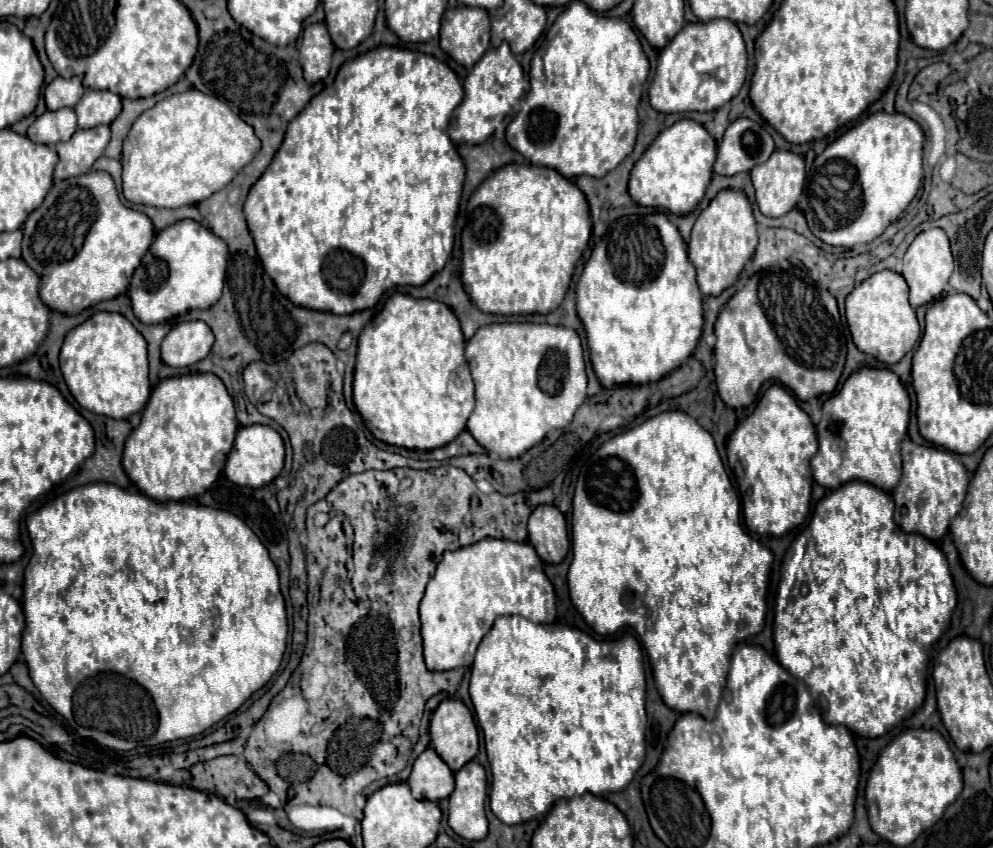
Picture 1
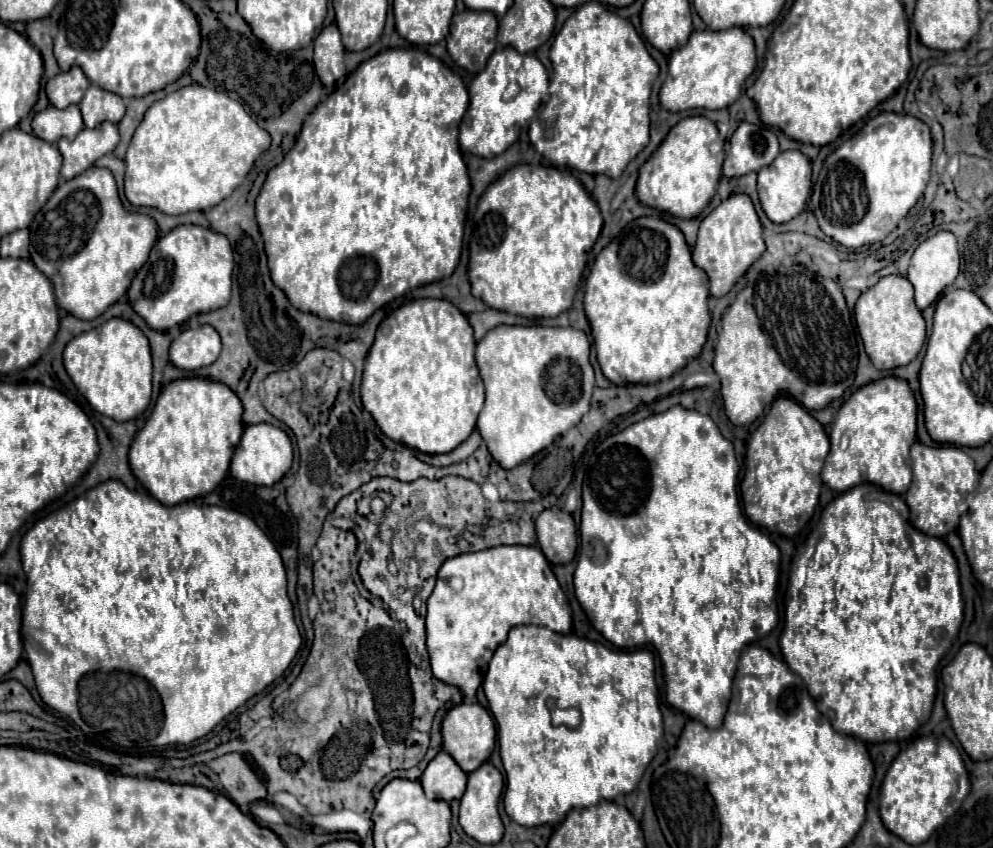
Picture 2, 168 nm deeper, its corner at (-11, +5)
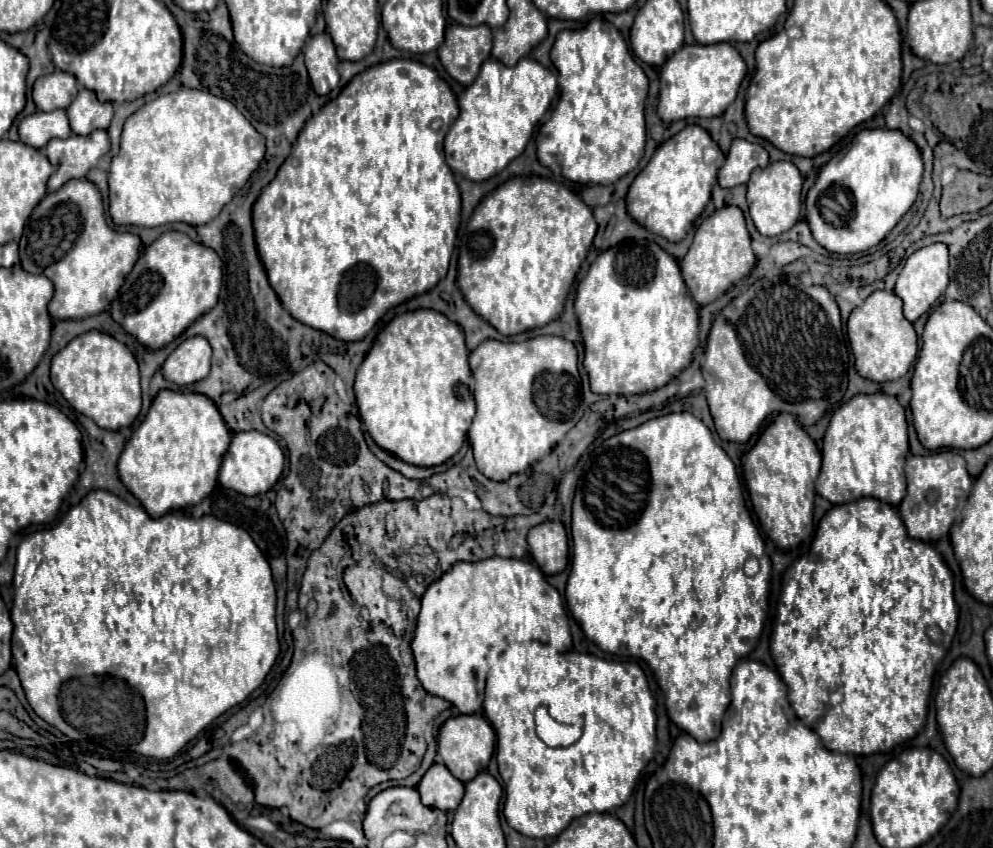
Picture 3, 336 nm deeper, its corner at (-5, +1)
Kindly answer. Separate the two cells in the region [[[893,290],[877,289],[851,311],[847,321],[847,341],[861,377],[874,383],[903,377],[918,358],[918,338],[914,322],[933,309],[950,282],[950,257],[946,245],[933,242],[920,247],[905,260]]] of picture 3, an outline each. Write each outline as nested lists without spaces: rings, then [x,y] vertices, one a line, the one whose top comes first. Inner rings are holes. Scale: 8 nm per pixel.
[[[933,242],[920,247],[905,260],[905,267],[900,269],[899,278],[895,283],[894,292],[903,301],[903,313],[907,320],[914,323],[925,312],[933,309],[941,299],[950,282],[950,257],[946,245]]]
[[[877,289],[876,291],[873,291],[869,297],[865,298],[860,306],[855,307],[851,311],[851,314],[848,318],[849,321],[847,321],[847,341],[849,342],[849,350],[851,351],[851,355],[855,357],[855,367],[858,371],[859,375],[861,377],[864,377],[865,380],[871,380],[874,383],[883,383],[883,382],[891,382],[896,379],[899,379],[900,377],[903,377],[905,373],[908,372],[908,369],[912,367],[914,362],[916,362],[916,358],[918,358],[918,338],[917,333],[914,329],[914,323],[911,323],[911,321],[907,320],[903,313],[903,301],[901,298],[896,295],[896,293],[893,290],[886,290],[885,289]]]

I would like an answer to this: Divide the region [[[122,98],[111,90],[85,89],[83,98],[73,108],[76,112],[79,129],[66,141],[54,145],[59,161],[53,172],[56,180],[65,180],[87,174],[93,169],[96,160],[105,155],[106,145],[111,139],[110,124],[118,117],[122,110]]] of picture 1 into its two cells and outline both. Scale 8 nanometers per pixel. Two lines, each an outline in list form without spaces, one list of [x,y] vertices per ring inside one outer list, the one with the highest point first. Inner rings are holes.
[[[85,89],[83,98],[73,108],[79,129],[110,125],[122,110],[122,98],[111,90]]]
[[[110,125],[90,129],[78,129],[66,141],[54,145],[59,161],[53,172],[56,180],[65,180],[87,174],[96,160],[105,155],[106,145],[111,139]]]

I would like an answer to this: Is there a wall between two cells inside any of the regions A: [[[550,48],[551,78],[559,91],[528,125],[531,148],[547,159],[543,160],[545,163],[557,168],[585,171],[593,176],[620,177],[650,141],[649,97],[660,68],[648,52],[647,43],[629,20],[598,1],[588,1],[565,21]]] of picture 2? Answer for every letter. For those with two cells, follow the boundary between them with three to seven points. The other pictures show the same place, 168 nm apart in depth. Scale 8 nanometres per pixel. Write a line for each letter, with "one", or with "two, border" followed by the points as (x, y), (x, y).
A: one

